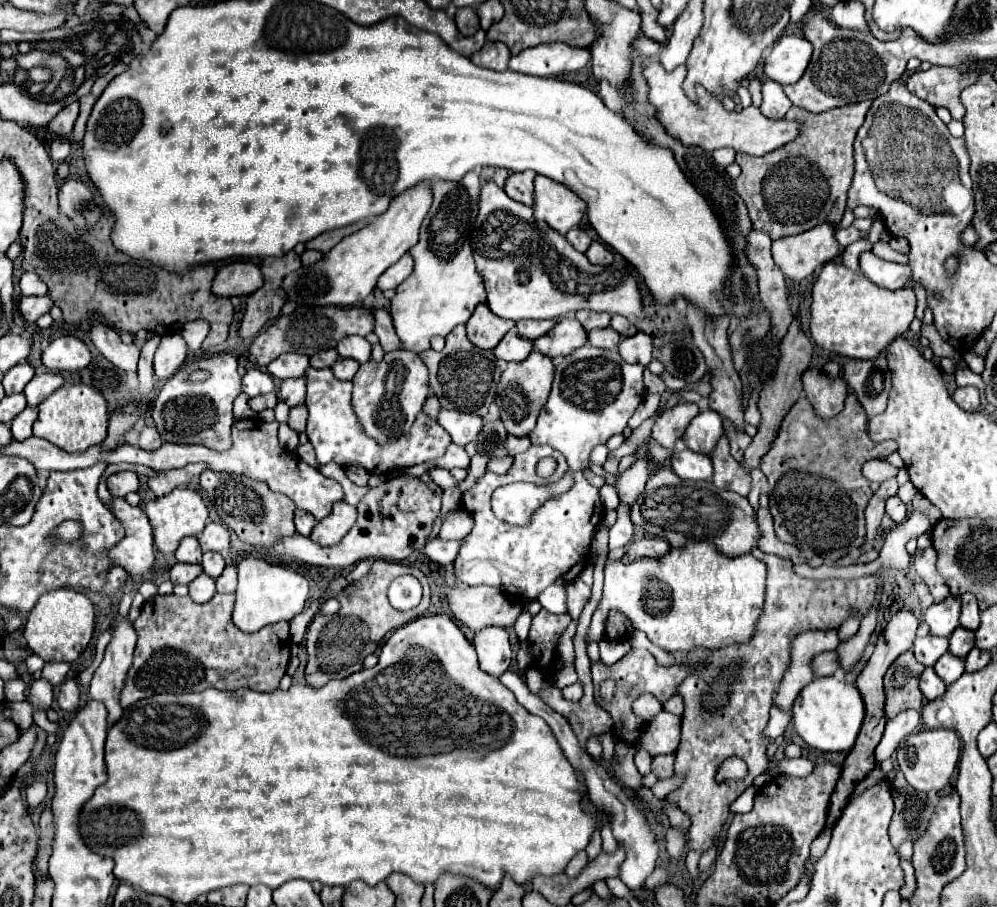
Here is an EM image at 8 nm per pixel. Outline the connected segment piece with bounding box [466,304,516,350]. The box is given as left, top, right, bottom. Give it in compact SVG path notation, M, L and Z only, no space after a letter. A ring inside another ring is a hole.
M486 304L476 306L474 314L470 316L468 324L466 324L466 334L468 340L482 348L482 350L494 350L498 346L498 342L502 340L502 336L512 330L516 324L512 320L504 320L498 318L496 314L490 312L490 308Z

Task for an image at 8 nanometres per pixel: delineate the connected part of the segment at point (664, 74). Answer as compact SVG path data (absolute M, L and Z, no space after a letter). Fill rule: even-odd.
M640 56L642 58L642 74L648 82L650 94L648 102L656 106L656 114L660 114L660 122L674 138L680 138L686 146L700 146L704 150L718 150L718 148L734 148L736 152L746 152L752 156L764 156L778 146L794 140L798 136L798 124L788 120L770 120L758 108L748 106L742 110L728 112L718 98L708 94L702 86L696 86L696 102L690 100L684 90L682 82L686 76L686 66L678 66L676 70L668 72L656 58Z

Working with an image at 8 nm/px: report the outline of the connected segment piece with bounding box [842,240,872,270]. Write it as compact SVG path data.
M860 240L860 242L850 244L850 246L844 250L844 254L842 254L844 264L846 264L850 270L858 270L858 256L860 256L860 252L864 252L864 250L872 250L870 240Z

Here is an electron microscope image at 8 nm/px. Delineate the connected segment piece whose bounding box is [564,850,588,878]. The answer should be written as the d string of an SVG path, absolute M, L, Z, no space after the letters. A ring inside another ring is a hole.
M582 850L582 852L578 852L578 854L568 862L564 874L570 876L570 878L576 878L576 876L580 874L580 870L582 870L586 864L588 864L588 856L586 856L586 852Z

